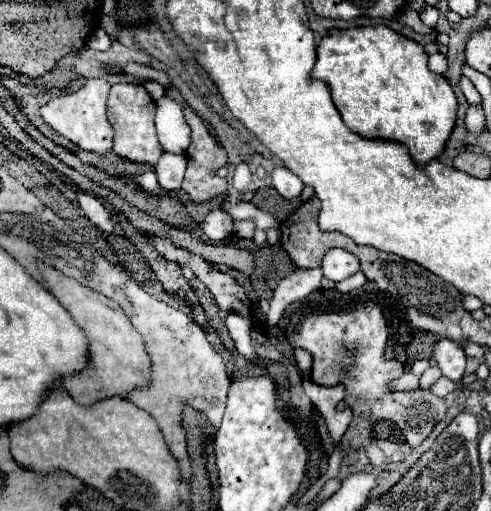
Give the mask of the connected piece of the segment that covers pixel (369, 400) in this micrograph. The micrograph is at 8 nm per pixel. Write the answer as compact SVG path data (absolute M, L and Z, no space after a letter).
M370 303L360 305L349 313L319 313L308 315L301 323L301 329L289 337L293 347L305 349L313 357L311 381L323 387L343 385L345 387L345 405L353 409L353 421L343 435L343 449L365 449L373 465L381 463L381 454L371 443L371 431L377 421L395 423L407 443L417 447L431 429L445 417L445 401L435 397L429 389L397 391L389 383L399 379L405 371L403 363L387 361L385 347L391 334L387 315L379 305Z

